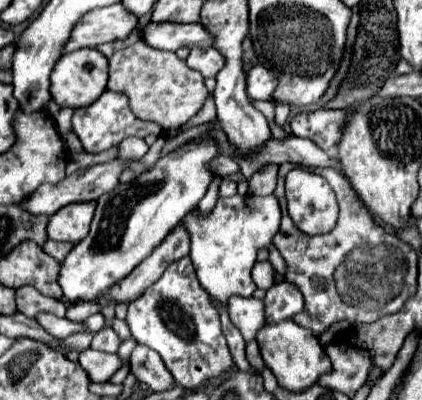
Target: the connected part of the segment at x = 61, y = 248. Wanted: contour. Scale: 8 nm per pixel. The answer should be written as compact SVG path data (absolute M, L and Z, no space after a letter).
M46 241L44 245L42 245L42 249L50 255L50 257L54 257L56 261L62 261L62 257L66 257L66 253L72 249L74 245L66 245L66 243L58 243L58 241Z

